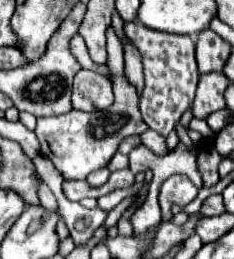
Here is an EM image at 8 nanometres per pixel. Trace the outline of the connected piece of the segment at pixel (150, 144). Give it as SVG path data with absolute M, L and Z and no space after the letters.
M148 129L146 135L140 135L140 139L142 139L142 143L144 143L144 145L154 153L154 155L158 155L158 157L164 157L164 155L170 153L170 149L166 147L164 137L158 135L158 133L152 131L152 129Z

